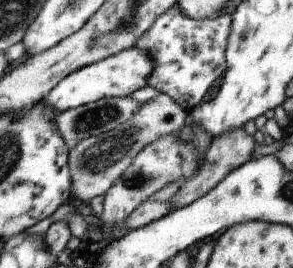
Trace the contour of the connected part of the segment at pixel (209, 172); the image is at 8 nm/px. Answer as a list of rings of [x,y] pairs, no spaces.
[[[240,128],[232,130],[232,132],[226,132],[226,134],[213,139],[208,148],[208,154],[206,154],[206,162],[202,164],[202,170],[180,187],[169,200],[170,204],[174,206],[175,210],[178,210],[196,202],[202,196],[206,196],[210,190],[214,190],[231,172],[250,161],[252,154],[254,154],[254,148],[256,148],[254,136],[250,136],[248,132]]]

